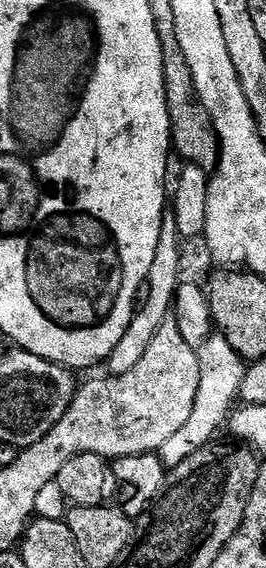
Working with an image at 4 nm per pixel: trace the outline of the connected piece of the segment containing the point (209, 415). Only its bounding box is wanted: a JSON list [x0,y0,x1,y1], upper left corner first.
[158,334,246,470]

